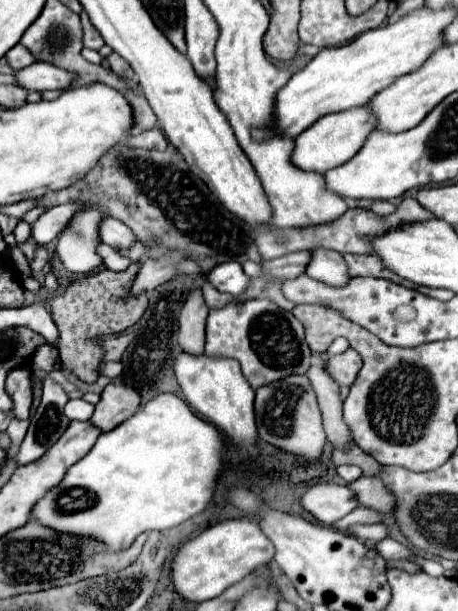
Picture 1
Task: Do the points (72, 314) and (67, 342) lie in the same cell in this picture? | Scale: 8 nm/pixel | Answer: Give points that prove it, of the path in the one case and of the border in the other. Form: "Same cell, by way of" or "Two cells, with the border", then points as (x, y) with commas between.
Same cell, by way of (66, 328)

